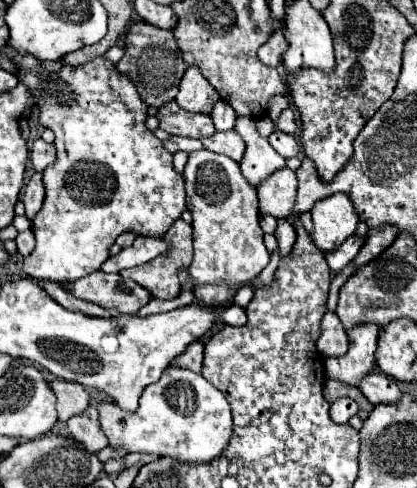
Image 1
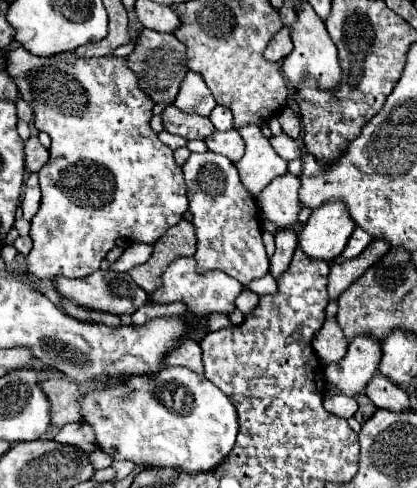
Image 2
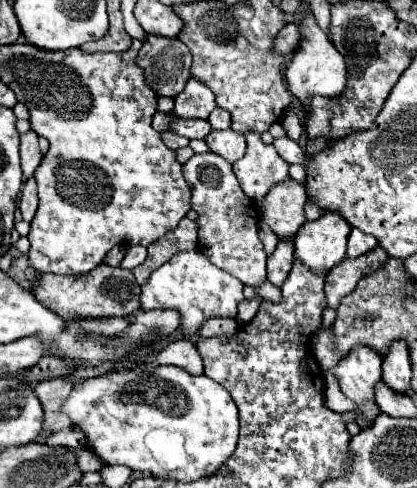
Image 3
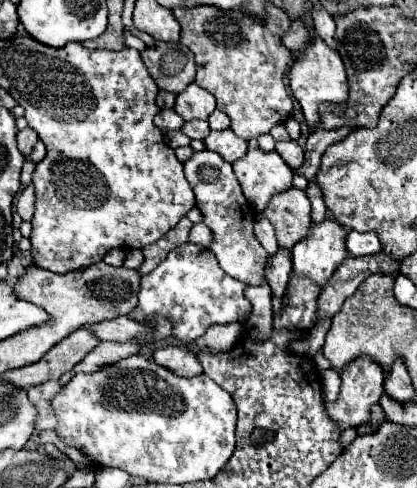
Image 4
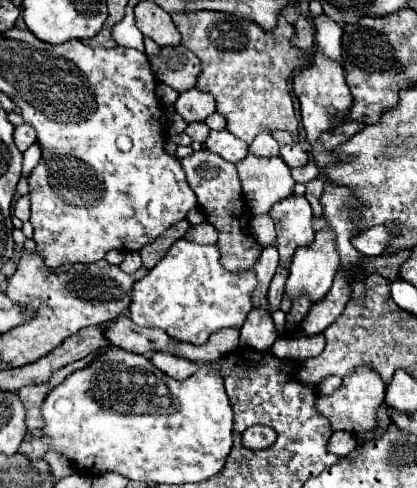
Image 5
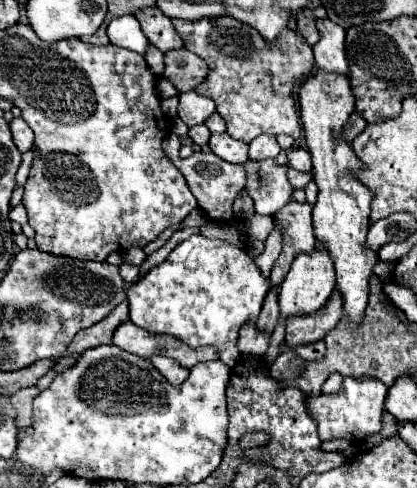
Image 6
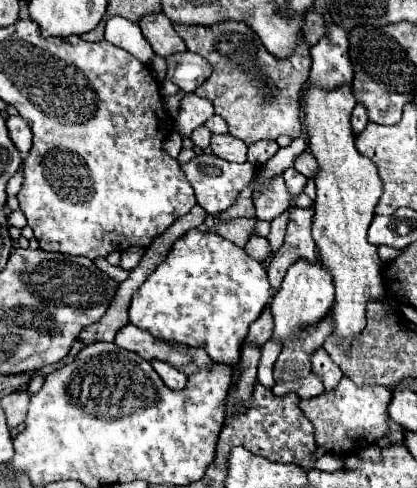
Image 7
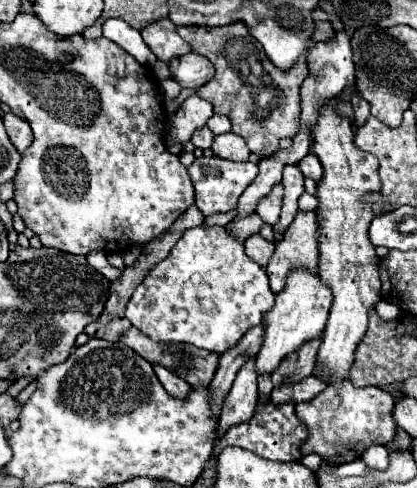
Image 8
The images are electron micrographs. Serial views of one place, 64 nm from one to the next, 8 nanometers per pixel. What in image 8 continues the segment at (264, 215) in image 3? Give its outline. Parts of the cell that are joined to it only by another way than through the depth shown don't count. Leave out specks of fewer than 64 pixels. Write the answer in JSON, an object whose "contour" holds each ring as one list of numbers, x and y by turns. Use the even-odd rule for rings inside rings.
{"contour":[[298,212,296,220,288,226,284,238,276,244,276,250,266,266,270,278,270,290,282,292,286,278,292,270,304,268,318,274,318,220,316,212]]}

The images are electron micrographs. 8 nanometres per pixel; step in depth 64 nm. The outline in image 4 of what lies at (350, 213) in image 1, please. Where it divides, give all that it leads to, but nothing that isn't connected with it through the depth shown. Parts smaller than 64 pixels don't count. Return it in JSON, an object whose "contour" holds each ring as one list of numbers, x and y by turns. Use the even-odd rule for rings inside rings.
{"contour":[[324,220,316,226,312,226,312,236,308,240,302,240,300,244,296,244,296,248,292,248,292,274,294,276,304,276,314,280,320,288,326,286,326,282,332,278,334,270,342,264,342,260,346,258,346,230,344,226,340,226,336,220]]}

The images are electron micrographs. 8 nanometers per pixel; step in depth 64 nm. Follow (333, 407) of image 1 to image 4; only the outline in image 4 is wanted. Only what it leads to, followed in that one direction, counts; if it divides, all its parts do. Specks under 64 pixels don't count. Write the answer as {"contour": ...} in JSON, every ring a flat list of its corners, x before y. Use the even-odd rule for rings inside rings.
{"contour":[[322,372,322,394,324,400,336,400,340,390,340,376,334,372]]}

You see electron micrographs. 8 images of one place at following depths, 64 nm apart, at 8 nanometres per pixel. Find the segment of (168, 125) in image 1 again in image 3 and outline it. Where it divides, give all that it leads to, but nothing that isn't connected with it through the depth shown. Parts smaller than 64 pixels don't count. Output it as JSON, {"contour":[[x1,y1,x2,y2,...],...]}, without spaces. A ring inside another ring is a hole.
{"contour":[[176,118,172,124,172,130,178,132,180,136,186,138,206,138,210,134,210,124,208,120,184,120,184,118]]}

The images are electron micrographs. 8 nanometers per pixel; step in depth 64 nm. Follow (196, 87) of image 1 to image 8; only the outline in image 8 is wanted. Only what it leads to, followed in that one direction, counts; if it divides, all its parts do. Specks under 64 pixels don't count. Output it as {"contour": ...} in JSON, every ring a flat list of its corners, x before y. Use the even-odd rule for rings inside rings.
{"contour":[[190,96,186,98,178,112,172,116,172,126,168,130,168,140,170,142,180,142,180,144,186,144,190,142,192,134,202,128,208,118,212,118,214,110,212,110,212,104,202,100,200,96]]}

